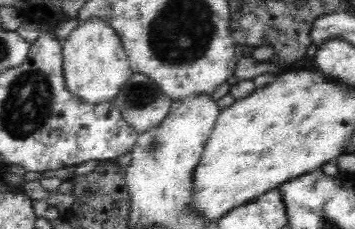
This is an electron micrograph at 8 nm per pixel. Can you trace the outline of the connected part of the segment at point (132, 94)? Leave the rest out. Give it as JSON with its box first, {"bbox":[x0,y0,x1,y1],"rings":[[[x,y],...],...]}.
{"bbox":[113,72,171,133],"rings":[[[133,72],[114,98],[113,104],[137,133],[143,133],[167,117],[171,101],[150,77]]]}

